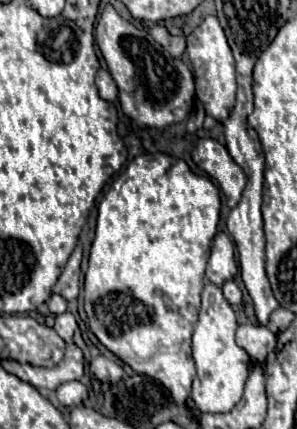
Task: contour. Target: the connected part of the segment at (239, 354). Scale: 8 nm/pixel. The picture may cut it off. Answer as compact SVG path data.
M206 283L202 291L200 317L192 335L192 357L196 363L196 379L192 383L192 399L202 413L228 413L240 401L248 379L250 355L236 345L236 313L226 301L220 287Z

